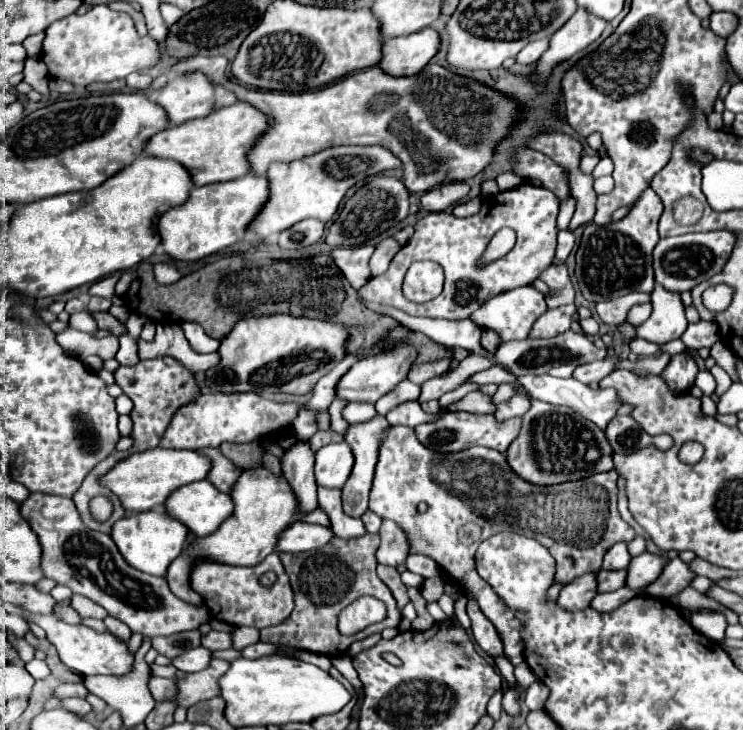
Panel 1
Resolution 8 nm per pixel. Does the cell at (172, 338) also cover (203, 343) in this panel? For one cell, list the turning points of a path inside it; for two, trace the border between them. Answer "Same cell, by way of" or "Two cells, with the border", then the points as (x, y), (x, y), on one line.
Two cells, with the border (180, 323), (182, 332), (184, 333), (184, 338), (186, 338), (188, 344), (191, 346), (191, 349), (193, 349), (193, 351), (202, 354), (217, 352)

